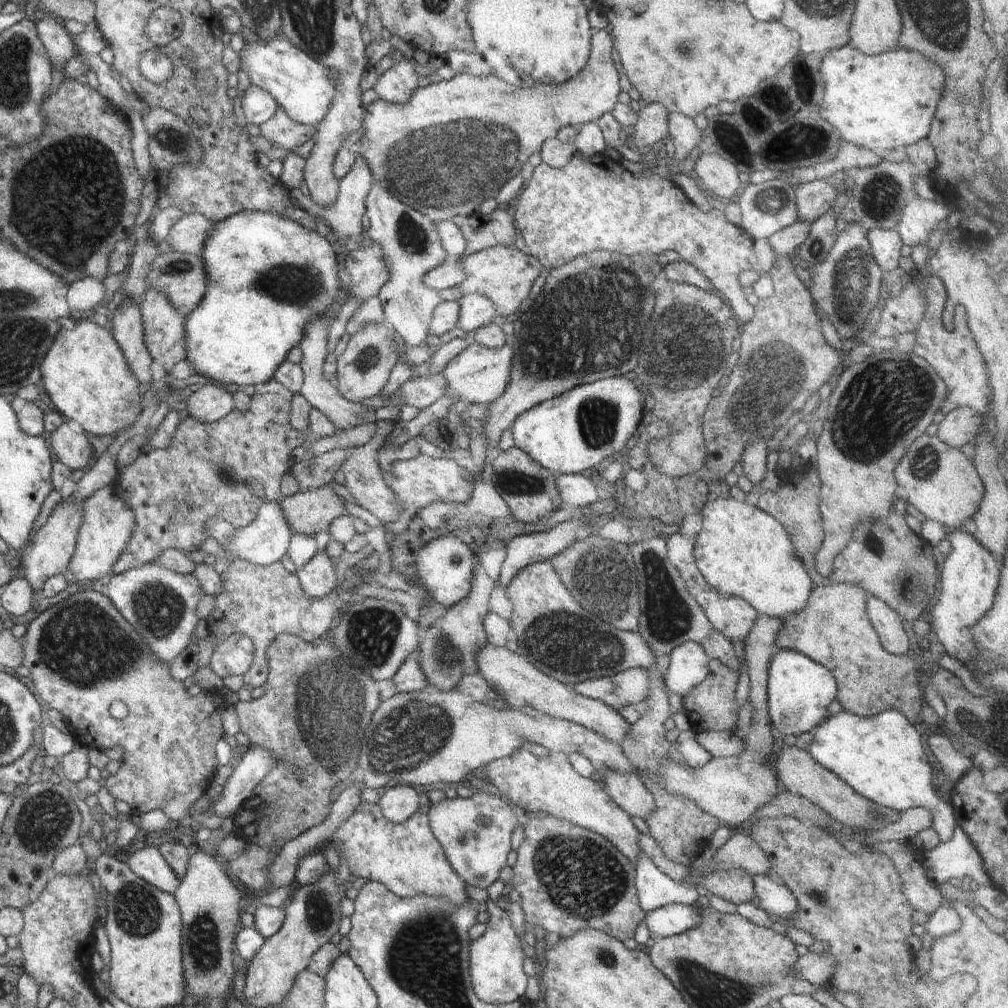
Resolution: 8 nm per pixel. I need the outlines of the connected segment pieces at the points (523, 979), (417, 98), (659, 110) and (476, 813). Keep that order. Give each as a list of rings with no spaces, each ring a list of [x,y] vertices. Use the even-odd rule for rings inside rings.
[[[488,902],[483,907],[483,913],[489,915],[487,929],[477,940],[471,941],[469,946],[470,976],[474,992],[483,1003],[493,1005],[524,999],[528,978],[522,967],[526,956],[521,940],[511,925],[508,913],[498,908],[496,903]]]
[[[606,29],[600,31],[594,31],[591,38],[591,51],[589,52],[587,65],[579,72],[576,78],[572,78],[570,81],[563,83],[562,85],[554,86],[534,86],[534,88],[528,88],[526,90],[522,87],[516,87],[506,81],[503,81],[497,76],[472,76],[469,74],[457,74],[452,79],[447,81],[441,80],[427,80],[410,95],[408,104],[388,104],[380,98],[372,102],[370,106],[365,108],[366,116],[362,126],[362,151],[359,153],[366,164],[370,166],[372,170],[373,180],[380,182],[380,186],[384,186],[384,190],[388,190],[388,194],[394,195],[404,203],[404,206],[410,206],[423,214],[428,214],[428,218],[452,218],[452,214],[470,214],[476,213],[479,207],[485,199],[496,198],[497,194],[500,194],[500,188],[510,180],[513,176],[519,173],[523,164],[526,164],[528,158],[536,151],[540,151],[540,148],[548,138],[554,138],[558,134],[560,127],[575,126],[579,127],[584,123],[591,121],[596,122],[602,114],[605,112],[611,112],[611,110],[618,103],[618,94],[625,87],[623,75],[617,63],[617,58],[614,51],[614,42],[612,35],[609,34]]]
[[[660,102],[648,103],[637,112],[635,122],[636,148],[656,144],[669,136],[669,112]]]
[[[474,793],[468,798],[446,797],[435,805],[431,804],[427,813],[430,828],[442,845],[448,862],[466,884],[488,888],[498,880],[512,841],[521,828],[512,809],[504,797],[487,793]]]

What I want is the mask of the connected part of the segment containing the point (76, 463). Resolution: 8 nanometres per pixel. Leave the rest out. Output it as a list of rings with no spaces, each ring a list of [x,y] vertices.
[[[65,421],[50,436],[51,451],[68,469],[72,471],[84,469],[94,452],[99,451],[95,446],[90,445],[87,436],[88,434],[73,422]]]

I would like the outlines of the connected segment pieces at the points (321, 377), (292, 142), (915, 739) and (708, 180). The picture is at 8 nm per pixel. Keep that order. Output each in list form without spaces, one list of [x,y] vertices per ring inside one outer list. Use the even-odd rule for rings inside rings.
[[[316,317],[310,321],[305,328],[299,347],[302,350],[303,358],[299,365],[303,370],[303,383],[299,394],[308,400],[311,407],[319,409],[331,422],[335,429],[340,431],[351,429],[354,426],[363,424],[360,416],[366,416],[370,412],[370,406],[358,405],[348,401],[339,394],[339,390],[335,387],[323,373],[325,358],[327,357],[326,342],[328,338],[329,328],[324,326],[323,317]]]
[[[278,109],[275,115],[260,126],[260,136],[269,140],[274,147],[284,150],[296,150],[304,142],[313,138],[317,127],[303,125],[293,121],[282,109]]]
[[[889,710],[874,715],[873,717],[861,717],[842,711],[828,718],[818,725],[813,732],[813,743],[810,745],[810,756],[825,769],[837,774],[847,785],[850,785],[858,794],[868,800],[888,808],[894,808],[898,812],[906,809],[925,808],[932,813],[934,830],[938,833],[941,842],[950,840],[953,830],[957,825],[951,804],[937,795],[932,785],[931,766],[922,747],[920,733],[922,727],[914,726],[897,710]]]
[[[703,153],[695,163],[695,172],[704,187],[727,202],[744,187],[736,166],[718,154]]]

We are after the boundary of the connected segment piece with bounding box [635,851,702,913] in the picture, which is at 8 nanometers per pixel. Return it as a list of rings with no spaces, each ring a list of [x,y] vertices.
[[[642,851],[635,860],[635,888],[645,913],[670,903],[694,906],[702,902],[695,886],[670,879],[651,862],[650,856]]]

